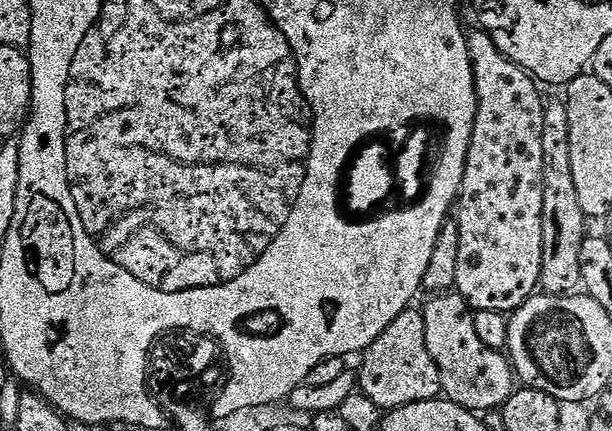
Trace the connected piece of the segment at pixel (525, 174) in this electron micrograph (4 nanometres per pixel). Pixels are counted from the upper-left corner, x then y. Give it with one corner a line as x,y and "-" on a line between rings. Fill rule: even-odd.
477,28
468,35
469,59
473,65
473,79
475,80
475,92
477,93
477,115
471,140
469,141
469,155
463,174
461,193
455,203
455,221
459,228
459,268
455,270
456,293
460,294
474,311
486,310
487,312
499,312
508,315
518,310
525,301
538,293
541,285
541,273
543,272
543,112
546,99
541,98
542,87
537,79
531,77
519,64
507,60
499,48
495,48
495,40
484,30

